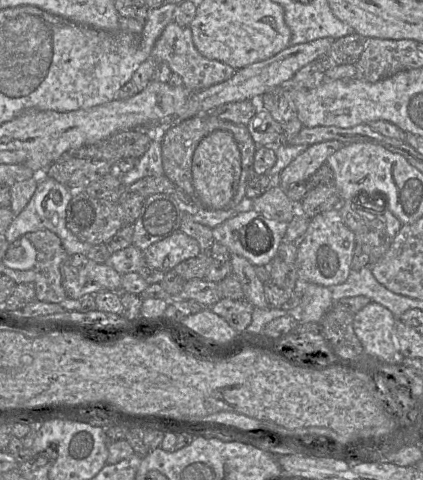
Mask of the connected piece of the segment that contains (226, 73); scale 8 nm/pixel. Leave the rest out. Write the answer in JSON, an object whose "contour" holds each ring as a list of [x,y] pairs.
{"contour":[[[174,22],[169,23],[156,40],[149,57],[142,62],[133,73],[132,81],[137,91],[143,91],[152,80],[156,67],[166,63],[171,71],[179,75],[183,86],[190,92],[195,93],[207,89],[213,85],[225,82],[232,78],[235,69],[216,60],[204,57],[193,43],[192,32],[189,27],[180,27]]]}

